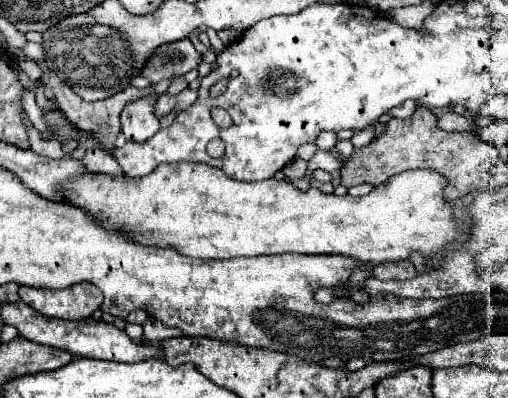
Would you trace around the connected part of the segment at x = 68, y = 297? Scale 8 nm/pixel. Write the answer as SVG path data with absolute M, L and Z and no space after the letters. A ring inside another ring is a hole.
M77 283L69 289L29 289L19 287L19 297L35 311L47 317L59 317L67 321L81 321L93 315L101 307L101 291L89 283Z

